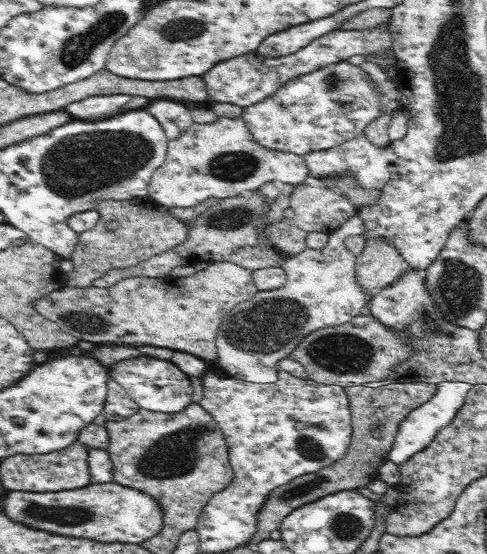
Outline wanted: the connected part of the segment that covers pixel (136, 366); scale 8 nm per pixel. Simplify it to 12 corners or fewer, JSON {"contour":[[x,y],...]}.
{"contour":[[146,354],[109,368],[139,407],[174,414],[194,403],[190,376]]}

